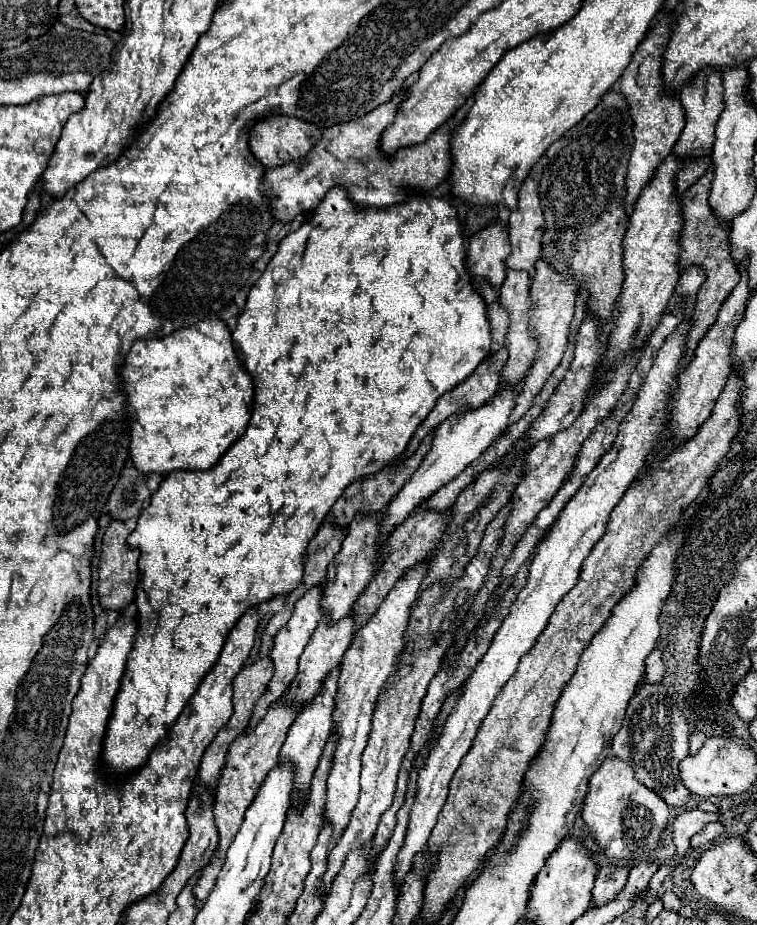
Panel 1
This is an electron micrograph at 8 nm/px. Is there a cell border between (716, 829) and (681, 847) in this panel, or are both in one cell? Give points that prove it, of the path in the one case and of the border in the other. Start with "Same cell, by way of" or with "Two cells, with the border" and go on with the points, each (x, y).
Two cells, with the border (691, 847), (690, 839), (694, 835), (696, 835), (696, 833), (702, 831), (702, 829), (704, 829), (704, 827), (706, 827), (708, 823), (720, 820)

